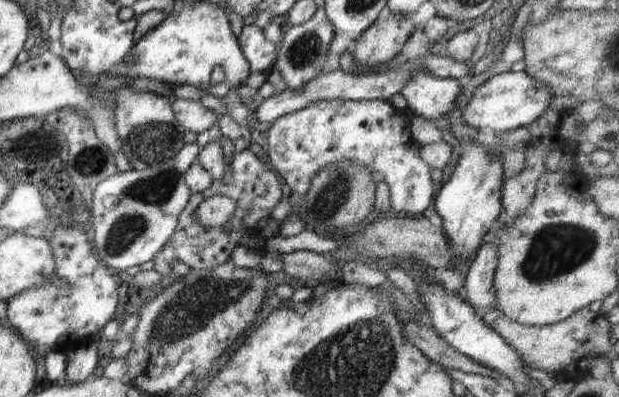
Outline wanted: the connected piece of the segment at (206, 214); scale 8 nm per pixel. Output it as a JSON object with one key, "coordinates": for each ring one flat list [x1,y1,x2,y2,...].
{"coordinates":[[215,195,200,202,194,216,197,223,201,223,203,227,216,228,220,231,232,219,235,209,235,200,223,195]]}

